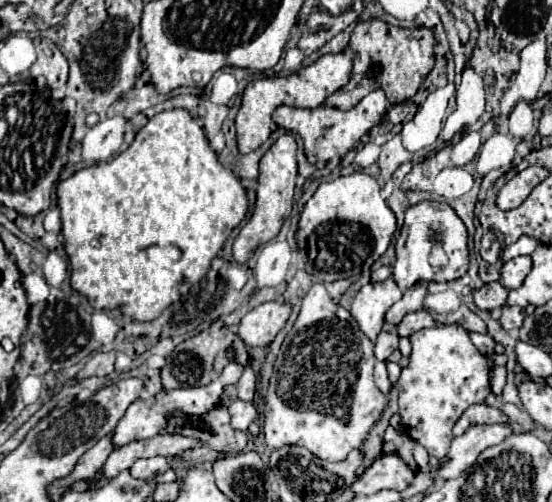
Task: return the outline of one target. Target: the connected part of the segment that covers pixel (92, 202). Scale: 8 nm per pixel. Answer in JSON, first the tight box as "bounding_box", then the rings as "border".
{"bounding_box":[56,109,249,321],"border":[[[171,109],[171,111],[157,113],[153,119],[149,119],[145,127],[137,131],[133,143],[121,155],[117,155],[109,163],[85,167],[73,173],[69,179],[59,181],[56,195],[59,199],[59,209],[61,209],[61,221],[63,221],[63,231],[61,231],[65,239],[63,245],[71,263],[71,287],[81,295],[85,295],[93,309],[121,309],[123,315],[129,315],[135,321],[153,321],[157,319],[157,315],[161,315],[165,307],[169,307],[171,303],[187,295],[193,283],[197,283],[209,271],[211,259],[221,251],[231,231],[245,219],[247,207],[249,207],[245,189],[241,187],[239,179],[219,163],[215,151],[209,147],[203,127],[185,109]]]}

